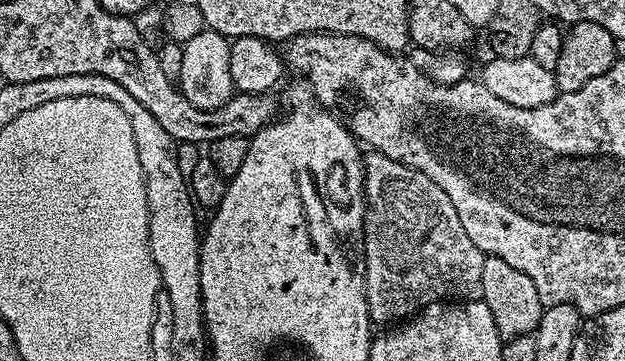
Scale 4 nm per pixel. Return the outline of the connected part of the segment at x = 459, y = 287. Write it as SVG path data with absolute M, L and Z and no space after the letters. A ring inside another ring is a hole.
M376 151L364 154L365 162L365 294L369 304L369 316L374 322L389 321L385 323L397 323L402 319L408 319L422 307L430 305L432 301L479 301L483 295L483 263L486 256L467 239L467 231L463 231L463 223L459 223L459 211L447 199L447 191L439 187L439 183L431 183L427 175L391 159L387 155Z

